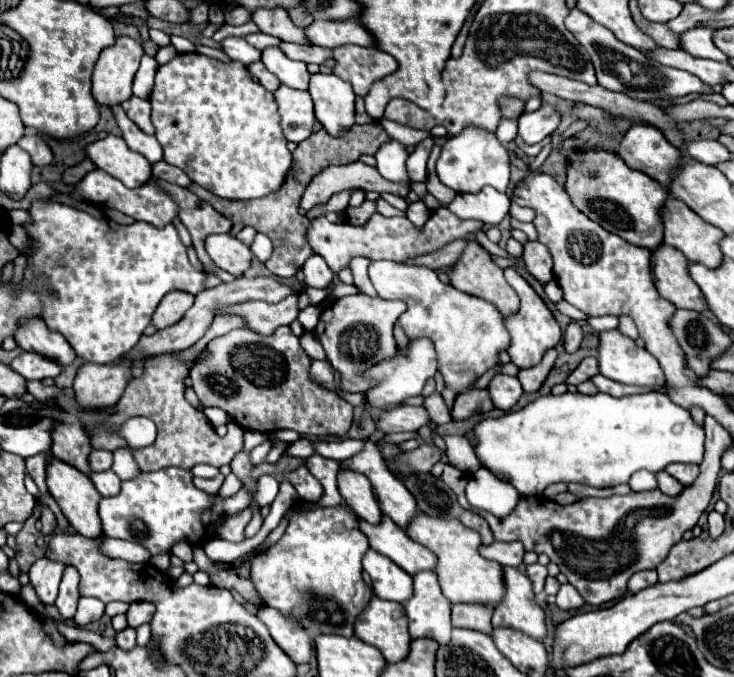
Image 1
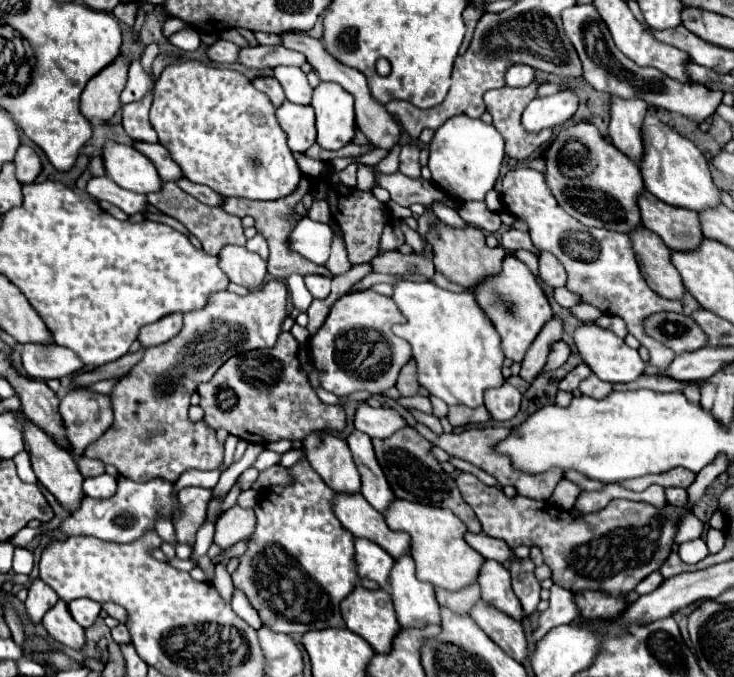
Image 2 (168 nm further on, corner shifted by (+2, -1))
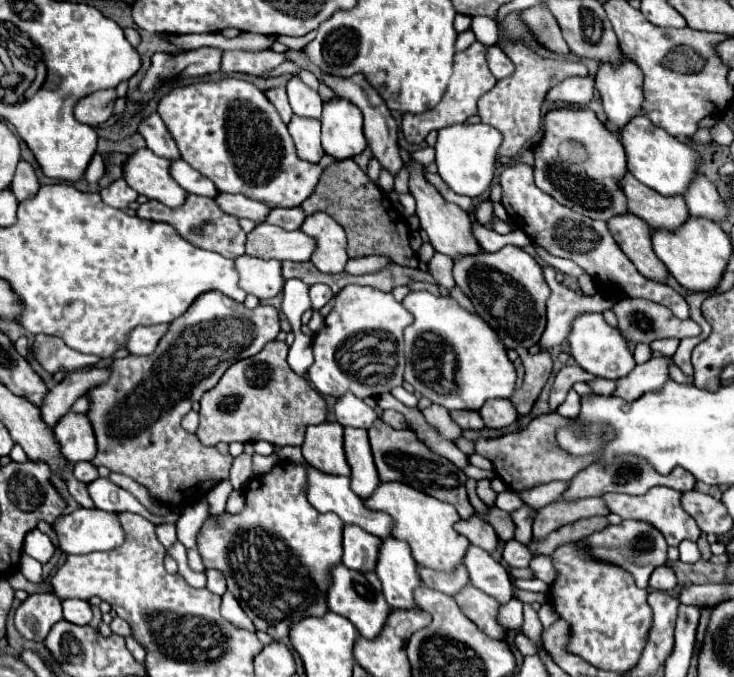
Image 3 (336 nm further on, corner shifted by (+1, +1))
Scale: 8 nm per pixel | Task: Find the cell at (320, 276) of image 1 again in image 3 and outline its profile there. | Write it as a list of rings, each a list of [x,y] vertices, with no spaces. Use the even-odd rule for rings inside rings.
[[[324,284],[310,286],[310,300],[312,300],[314,310],[320,310],[330,298],[332,298],[332,290],[328,290],[328,286],[324,286]]]

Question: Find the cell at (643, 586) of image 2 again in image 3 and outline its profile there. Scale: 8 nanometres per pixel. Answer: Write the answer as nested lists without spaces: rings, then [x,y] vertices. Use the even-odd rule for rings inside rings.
[[[660,566],[660,568],[656,568],[652,572],[652,576],[650,576],[650,588],[652,590],[668,592],[674,586],[676,586],[676,574],[674,574],[674,570],[670,566]]]

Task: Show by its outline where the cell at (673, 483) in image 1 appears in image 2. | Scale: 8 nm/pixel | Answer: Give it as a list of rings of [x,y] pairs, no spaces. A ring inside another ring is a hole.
[[[667,488],[665,494],[667,494],[667,500],[669,500],[671,506],[687,508],[687,504],[689,504],[689,496],[687,496],[687,490],[685,490],[685,488]]]

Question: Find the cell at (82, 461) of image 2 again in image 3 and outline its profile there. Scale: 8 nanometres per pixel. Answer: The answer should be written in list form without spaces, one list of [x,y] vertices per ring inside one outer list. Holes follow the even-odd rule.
[[[78,462],[78,464],[74,464],[74,476],[80,482],[90,484],[92,480],[98,478],[98,470],[96,470],[96,466],[92,462]]]

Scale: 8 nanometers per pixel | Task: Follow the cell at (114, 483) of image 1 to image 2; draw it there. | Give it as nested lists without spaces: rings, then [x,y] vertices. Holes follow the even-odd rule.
[[[101,474],[97,478],[87,478],[83,482],[83,492],[85,492],[85,496],[91,496],[91,498],[109,498],[117,492],[117,478],[109,476],[109,474]]]

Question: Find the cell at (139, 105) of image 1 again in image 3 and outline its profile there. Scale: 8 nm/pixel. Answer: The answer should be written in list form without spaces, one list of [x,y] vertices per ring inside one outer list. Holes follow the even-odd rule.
[[[152,112],[148,118],[144,118],[140,124],[138,124],[138,134],[142,134],[142,138],[146,140],[146,146],[158,154],[158,156],[164,156],[168,160],[172,158],[180,158],[180,152],[170,136],[170,132],[166,130],[164,122],[160,120],[160,116],[156,112]]]

